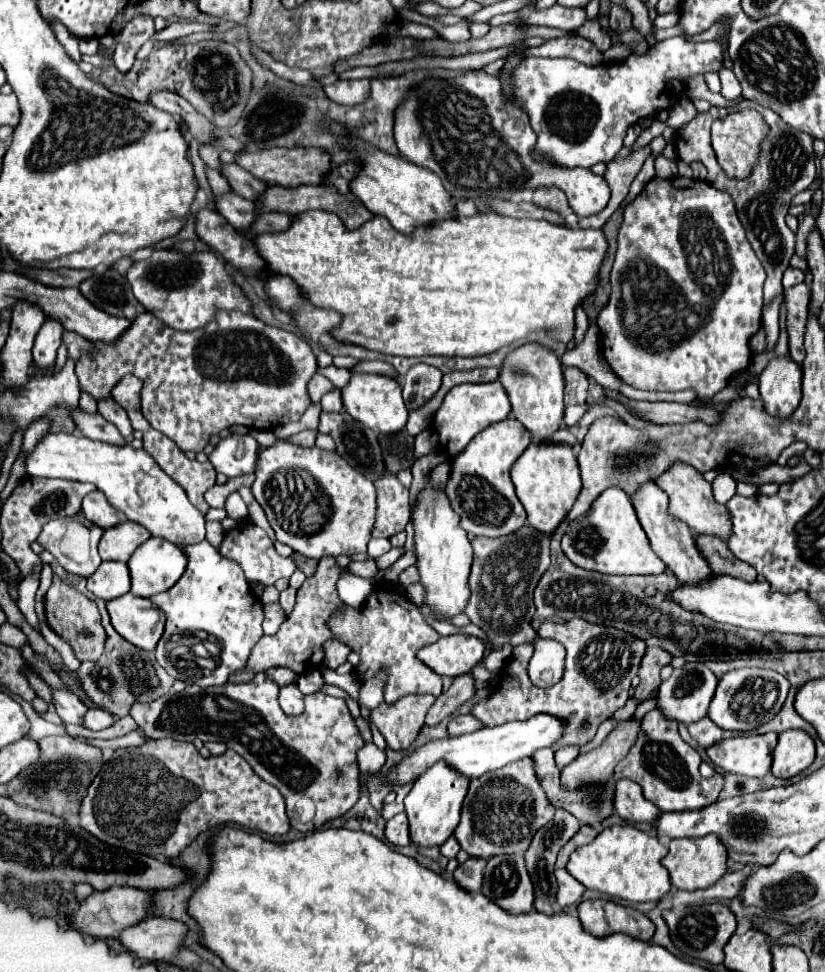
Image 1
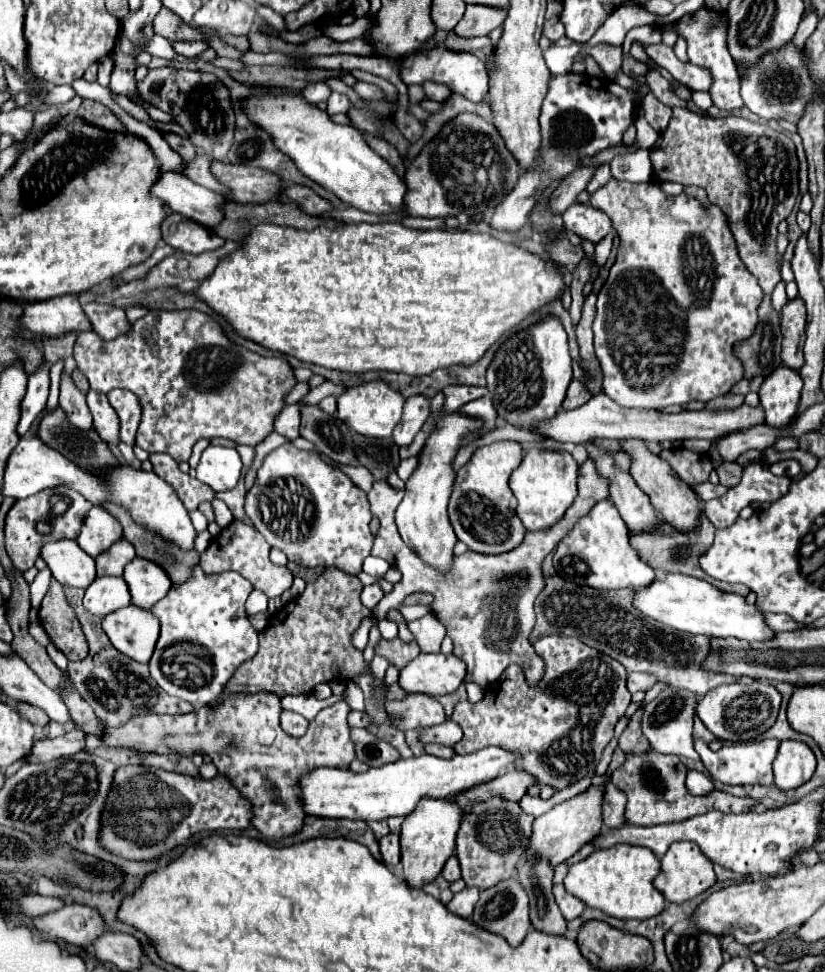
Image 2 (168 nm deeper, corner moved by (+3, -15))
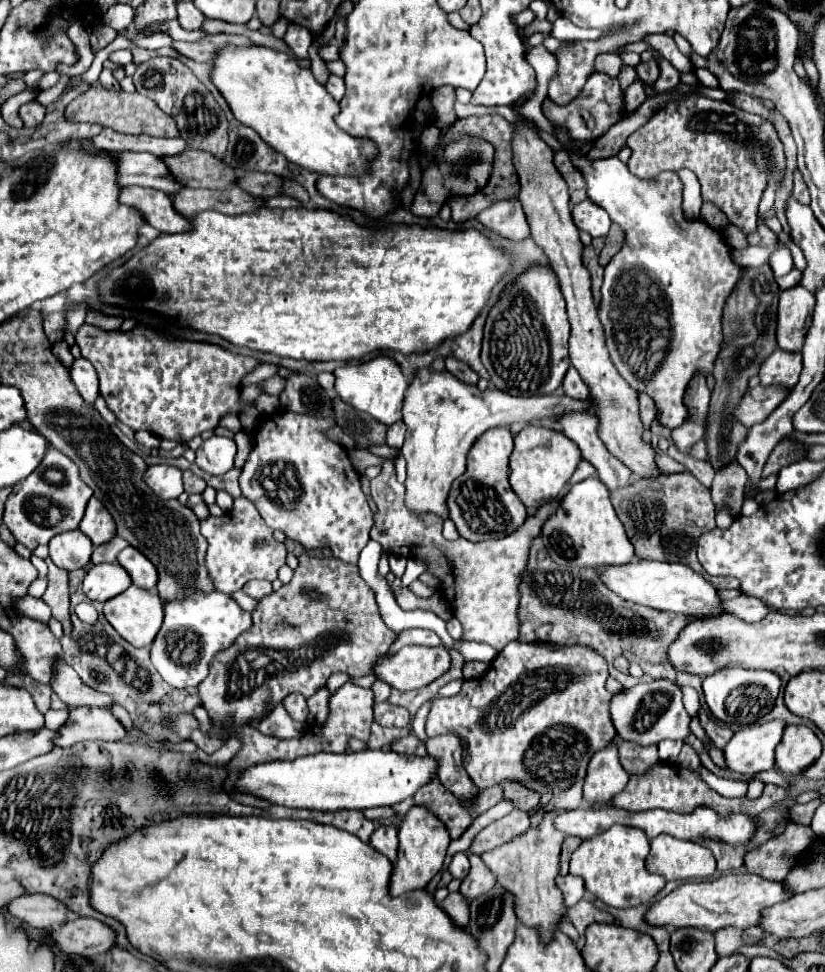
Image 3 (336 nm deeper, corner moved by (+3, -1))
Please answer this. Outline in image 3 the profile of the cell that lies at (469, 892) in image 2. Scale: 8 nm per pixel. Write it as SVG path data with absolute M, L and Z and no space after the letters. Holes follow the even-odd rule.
M449 893L449 897L441 903L441 909L451 917L451 921L457 925L457 927L467 927L467 921L469 921L469 907L467 907L467 901L463 899L461 893Z

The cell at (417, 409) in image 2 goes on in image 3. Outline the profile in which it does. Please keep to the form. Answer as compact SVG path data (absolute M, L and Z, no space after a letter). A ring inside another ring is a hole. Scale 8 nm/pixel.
M403 421L391 425L391 427L387 429L387 445L393 447L393 449L401 449L401 445L403 445L405 440L405 429L407 429L407 427L405 427Z

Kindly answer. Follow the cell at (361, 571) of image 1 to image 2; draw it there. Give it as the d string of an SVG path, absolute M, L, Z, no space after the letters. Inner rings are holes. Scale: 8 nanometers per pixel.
M335 567L325 569L317 581L307 583L297 599L283 605L279 617L265 629L267 635L259 633L257 655L235 671L223 697L257 691L271 691L279 697L307 695L319 683L331 679L347 681L363 675L367 669L363 653L351 645L353 631L359 627L361 619L371 613L369 609L363 609L359 599L361 589L363 585L357 577Z

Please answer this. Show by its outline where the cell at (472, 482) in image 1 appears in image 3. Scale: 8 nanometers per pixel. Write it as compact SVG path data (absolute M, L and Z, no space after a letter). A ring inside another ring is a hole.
M505 427L487 429L471 447L467 457L467 471L453 481L447 497L449 519L455 523L463 539L473 543L501 539L525 523L527 519L525 505L519 501L507 479L511 451L513 435Z

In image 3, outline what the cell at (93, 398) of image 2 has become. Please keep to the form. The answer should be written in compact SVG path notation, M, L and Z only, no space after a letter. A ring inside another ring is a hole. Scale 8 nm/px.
M79 357L69 367L69 373L71 373L73 385L79 389L79 395L87 403L93 403L99 397L99 381L97 381L97 373L95 373L93 365L87 359Z

